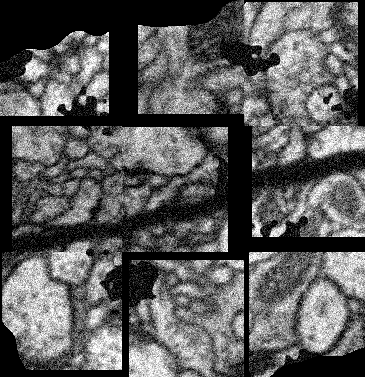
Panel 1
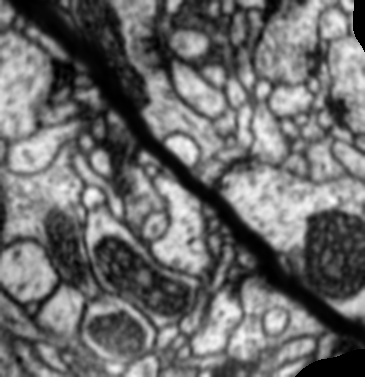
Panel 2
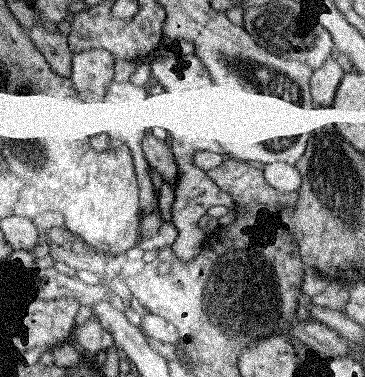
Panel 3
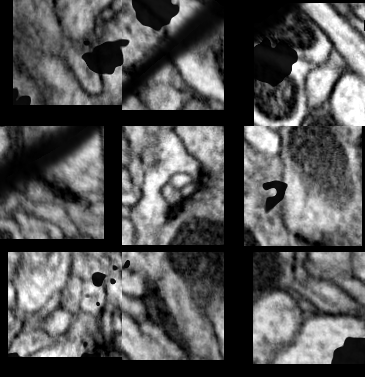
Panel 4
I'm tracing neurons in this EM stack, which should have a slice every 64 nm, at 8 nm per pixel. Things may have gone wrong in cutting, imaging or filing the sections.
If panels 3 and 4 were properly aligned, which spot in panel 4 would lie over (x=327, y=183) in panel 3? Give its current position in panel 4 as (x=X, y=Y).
(x=310, y=152)

